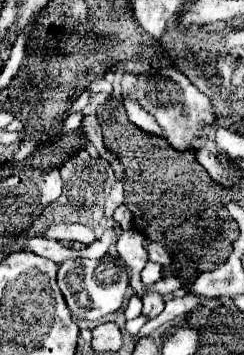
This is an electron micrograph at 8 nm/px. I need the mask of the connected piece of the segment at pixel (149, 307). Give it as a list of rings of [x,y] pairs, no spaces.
[[[150,291],[150,293],[146,293],[146,295],[142,297],[142,303],[144,303],[142,313],[148,315],[148,317],[156,317],[158,313],[164,311],[164,303],[166,303],[166,301],[164,301],[164,297],[162,297],[160,293]]]

